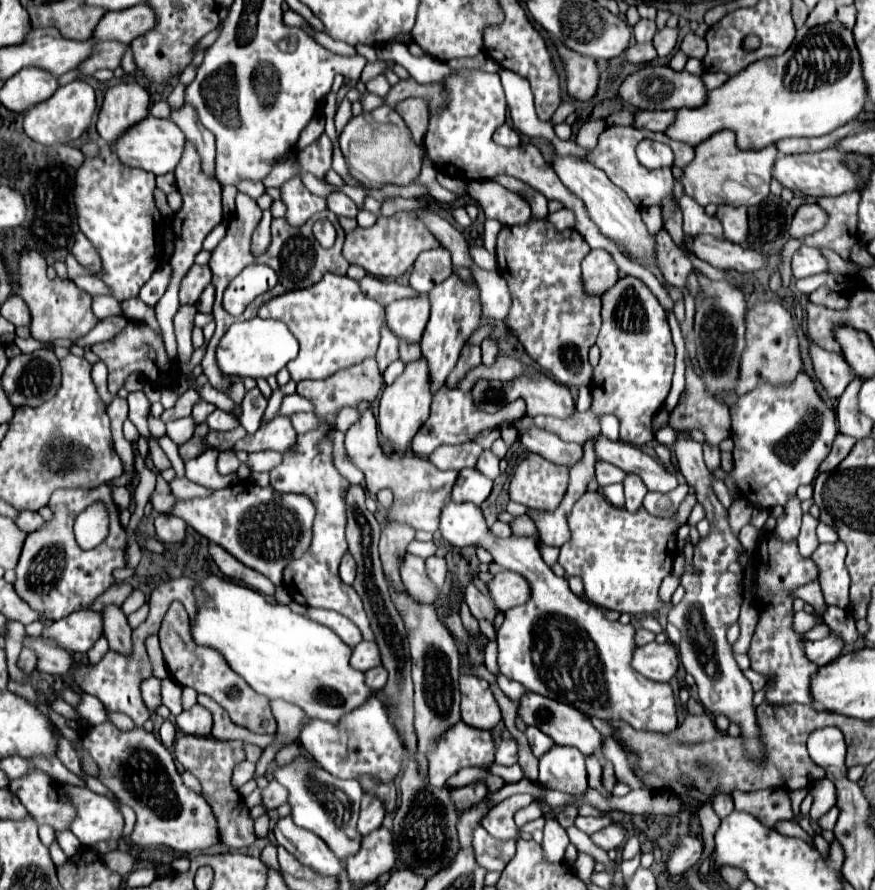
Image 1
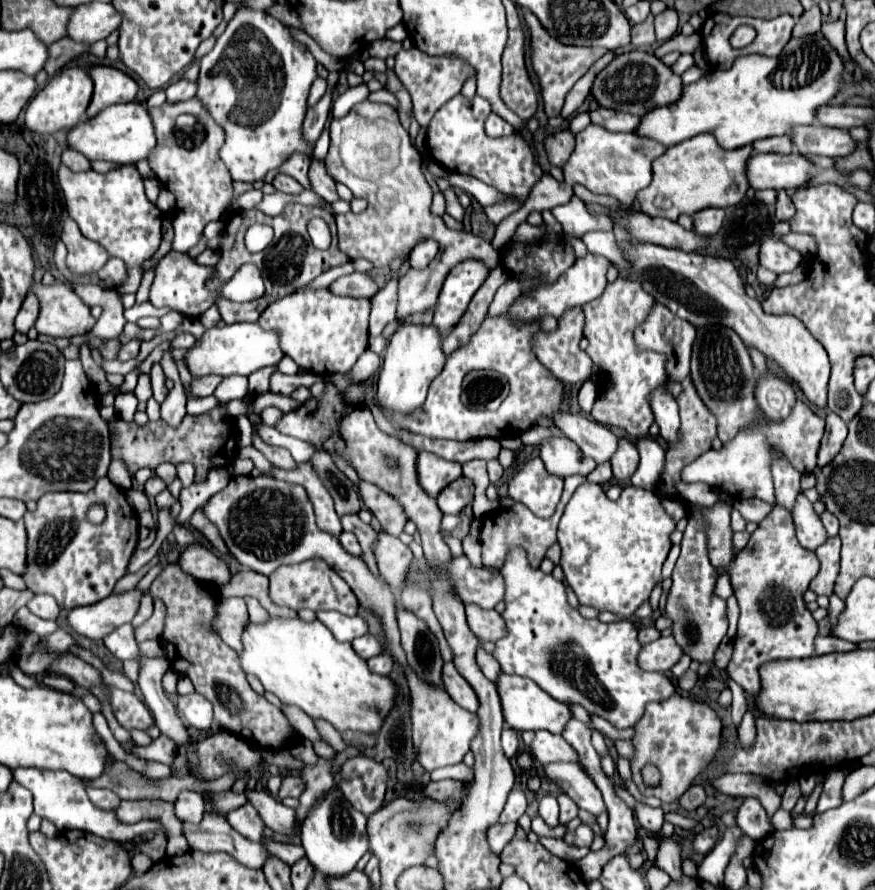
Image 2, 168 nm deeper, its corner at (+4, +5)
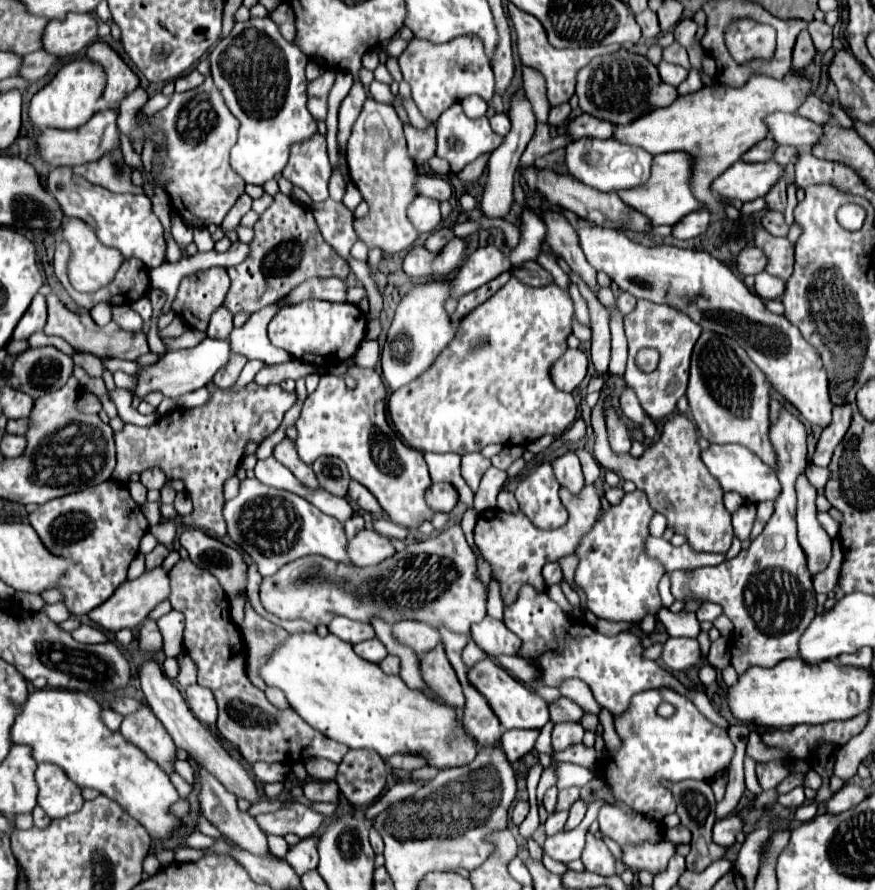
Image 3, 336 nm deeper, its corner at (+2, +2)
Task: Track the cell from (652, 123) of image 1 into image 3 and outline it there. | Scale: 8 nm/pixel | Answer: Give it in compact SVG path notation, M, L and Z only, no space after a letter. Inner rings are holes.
M579 115L577 119L571 121L569 125L569 135L573 139L581 139L583 135L585 137L599 137L599 139L609 139L613 137L615 133L615 123L609 123L609 121L603 121L603 119L597 119L593 115Z

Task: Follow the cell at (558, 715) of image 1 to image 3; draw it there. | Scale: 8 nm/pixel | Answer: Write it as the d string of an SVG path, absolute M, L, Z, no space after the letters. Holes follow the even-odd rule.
M489 657L481 663L477 663L477 667L469 669L469 681L473 685L477 685L477 691L481 691L481 695L485 695L489 705L493 705L493 711L499 717L503 729L515 729L515 727L541 729L551 721L549 719L549 703L539 693L525 687L507 669L503 669Z

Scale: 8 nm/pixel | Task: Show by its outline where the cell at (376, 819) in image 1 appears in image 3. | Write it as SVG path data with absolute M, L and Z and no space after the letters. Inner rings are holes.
M349 751L339 763L335 783L351 805L369 807L385 789L387 765L375 751Z

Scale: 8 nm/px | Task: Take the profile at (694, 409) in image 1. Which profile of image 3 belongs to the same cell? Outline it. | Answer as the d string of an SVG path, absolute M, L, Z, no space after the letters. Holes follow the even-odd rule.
M603 401L597 403L591 417L597 435L593 455L599 461L599 465L605 467L607 471L617 473L623 479L633 481L637 489L645 491L655 511L667 517L667 525L673 527L675 533L683 533L687 537L691 549L709 551L709 553L727 553L733 539L731 513L723 507L723 491L721 487L717 487L717 481L703 483L703 477L711 477L711 475L709 471L705 471L705 465L701 461L699 431L695 423L687 415L677 413L671 419L667 419L659 441L647 447L647 451L639 459L631 455L625 455L625 459L621 459L619 455L613 455L609 447L601 403Z

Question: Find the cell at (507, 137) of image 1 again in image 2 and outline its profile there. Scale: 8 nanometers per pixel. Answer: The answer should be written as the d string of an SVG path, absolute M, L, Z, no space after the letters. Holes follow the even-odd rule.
M491 114L491 116L487 118L485 130L487 130L489 136L509 136L509 134L515 132L513 126L511 126L509 122L505 122L505 120L503 120L501 116L497 116L497 114Z

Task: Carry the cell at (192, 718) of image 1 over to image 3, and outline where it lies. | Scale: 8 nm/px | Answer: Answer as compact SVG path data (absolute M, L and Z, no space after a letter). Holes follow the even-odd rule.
M191 685L185 689L185 701L189 705L189 709L193 711L193 715L205 725L205 727L213 727L217 721L217 705L215 705L215 697L209 689L201 687L201 685Z

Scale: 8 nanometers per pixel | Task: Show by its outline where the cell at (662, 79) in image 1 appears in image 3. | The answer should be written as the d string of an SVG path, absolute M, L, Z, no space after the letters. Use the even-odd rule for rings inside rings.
M619 49L611 55L601 55L583 67L577 75L577 97L583 113L595 115L599 119L609 119L611 123L633 123L635 119L649 113L649 109L667 107L677 99L677 89L659 79L657 67L643 55Z

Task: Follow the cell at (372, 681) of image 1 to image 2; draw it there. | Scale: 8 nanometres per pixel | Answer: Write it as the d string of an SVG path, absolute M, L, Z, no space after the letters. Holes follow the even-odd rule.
M379 654L371 660L367 660L367 664L369 664L369 670L375 674L389 674L393 668L393 660L389 654Z

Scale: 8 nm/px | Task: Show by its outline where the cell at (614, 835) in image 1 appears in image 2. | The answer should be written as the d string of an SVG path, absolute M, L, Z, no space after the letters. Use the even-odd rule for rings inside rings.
M581 824L581 826L575 828L575 830L567 830L565 836L563 836L563 840L565 840L567 844L575 844L575 846L591 846L591 842L593 842L593 832L591 832L585 824Z

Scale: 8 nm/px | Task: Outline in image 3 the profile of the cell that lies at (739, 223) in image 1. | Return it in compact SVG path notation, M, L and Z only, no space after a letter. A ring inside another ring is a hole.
M695 211L693 215L685 215L685 219L681 219L681 223L673 225L673 237L677 239L693 239L699 237L701 233L705 233L709 229L711 223L711 213L705 211Z

